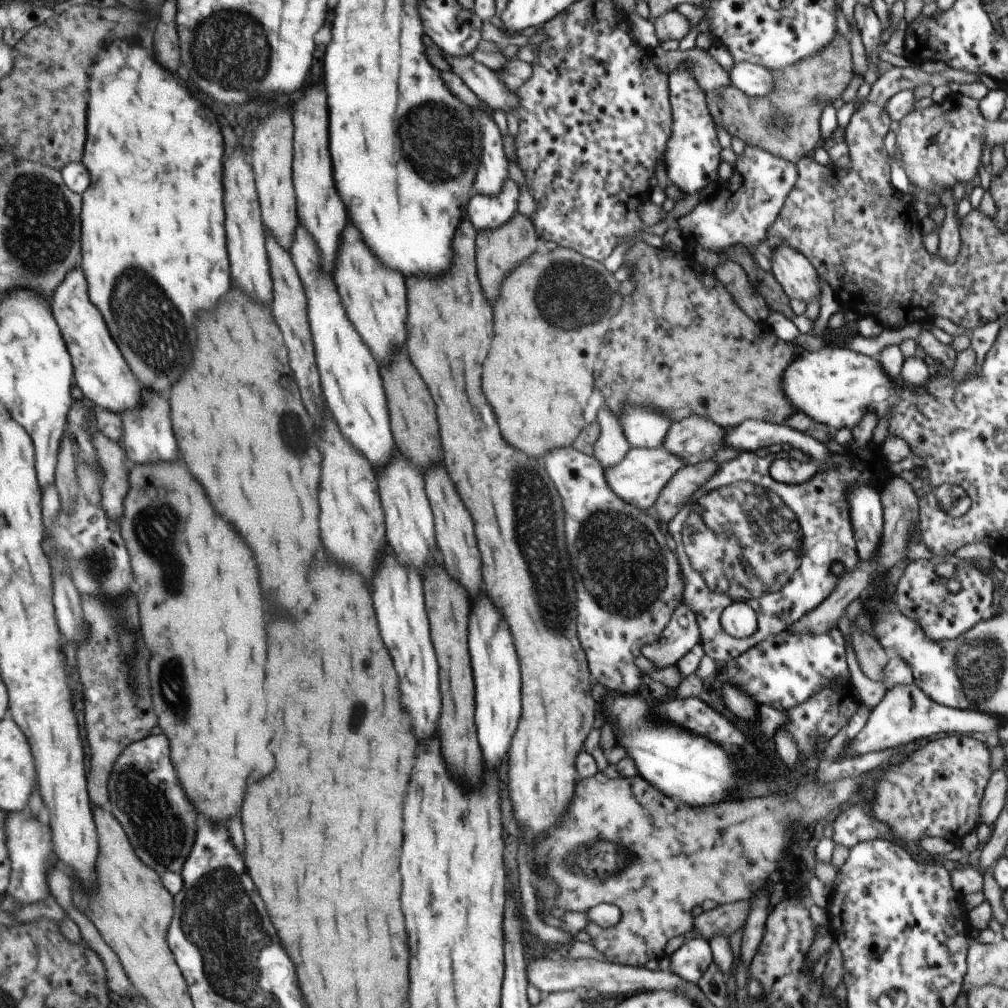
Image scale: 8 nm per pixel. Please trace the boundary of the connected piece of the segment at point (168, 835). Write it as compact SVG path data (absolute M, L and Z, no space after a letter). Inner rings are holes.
M164 732L151 735L128 746L116 762L109 779L113 814L125 822L125 830L129 830L129 838L133 838L133 846L137 846L141 860L149 862L153 870L163 875L182 872L198 831L195 828L197 808L177 778L171 754L171 742Z

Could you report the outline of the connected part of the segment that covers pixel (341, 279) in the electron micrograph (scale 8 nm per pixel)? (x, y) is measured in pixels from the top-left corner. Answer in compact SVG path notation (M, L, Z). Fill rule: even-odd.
M349 222L345 226L341 252L337 256L337 284L341 286L341 296L345 298L345 306L349 306L349 318L357 322L357 330L361 330L361 338L369 342L369 350L377 354L377 362L387 364L393 348L399 348L405 340L405 288L403 278L397 270L385 268L363 244L357 228Z

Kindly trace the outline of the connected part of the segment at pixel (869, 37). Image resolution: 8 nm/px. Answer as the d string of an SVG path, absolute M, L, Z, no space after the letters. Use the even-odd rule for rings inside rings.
M856 3L854 6L854 26L859 31L862 45L869 59L868 69L863 76L863 82L872 84L878 77L875 68L878 48L882 46L880 40L882 26L870 5Z

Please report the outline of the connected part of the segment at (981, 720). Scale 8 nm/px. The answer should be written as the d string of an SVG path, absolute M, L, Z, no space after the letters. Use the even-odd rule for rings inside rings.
M914 683L889 686L879 703L870 710L863 728L848 743L848 755L874 753L909 744L913 740L929 738L935 734L974 734L986 736L1003 726L1003 717L983 711L966 711L941 706L927 698Z

